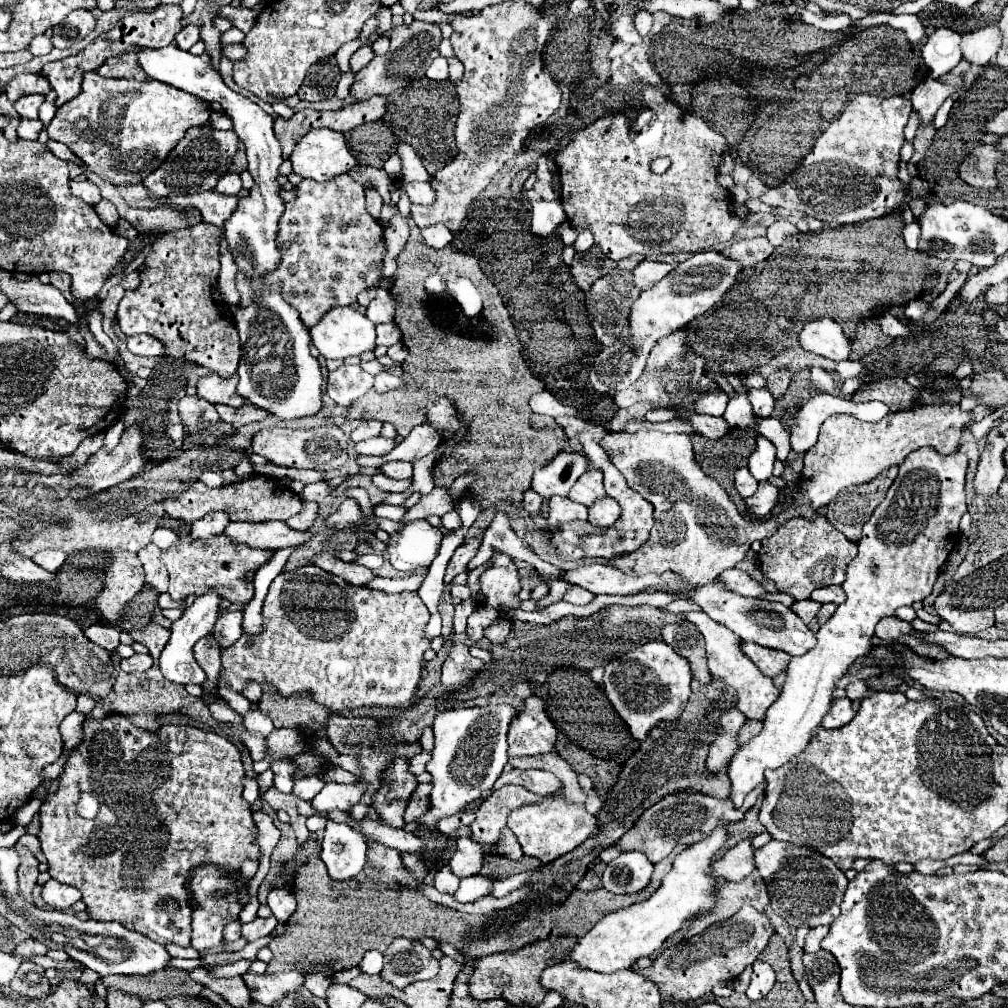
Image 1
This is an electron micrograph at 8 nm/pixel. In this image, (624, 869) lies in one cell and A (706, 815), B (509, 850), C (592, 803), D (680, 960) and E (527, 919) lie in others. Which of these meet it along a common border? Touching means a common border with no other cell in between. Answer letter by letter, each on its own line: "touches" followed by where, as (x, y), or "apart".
A: touches (640, 851)
B: apart
C: apart
D: apart
E: touches (629, 893)

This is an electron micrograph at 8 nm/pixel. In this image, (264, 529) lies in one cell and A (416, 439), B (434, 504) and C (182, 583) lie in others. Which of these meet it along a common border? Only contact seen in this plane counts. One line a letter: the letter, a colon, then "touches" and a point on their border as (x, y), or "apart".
A: apart
B: apart
C: touches (244, 544)

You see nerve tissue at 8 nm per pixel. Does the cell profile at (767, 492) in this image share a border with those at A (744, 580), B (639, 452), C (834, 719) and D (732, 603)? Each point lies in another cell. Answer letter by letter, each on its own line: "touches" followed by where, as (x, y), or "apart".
A: apart
B: touches (757, 517)
C: apart
D: apart

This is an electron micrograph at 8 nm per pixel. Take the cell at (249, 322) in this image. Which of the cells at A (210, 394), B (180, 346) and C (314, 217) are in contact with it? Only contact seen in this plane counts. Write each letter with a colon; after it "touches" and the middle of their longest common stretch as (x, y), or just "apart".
A: touches (237, 389)
B: touches (240, 342)
C: touches (288, 303)

